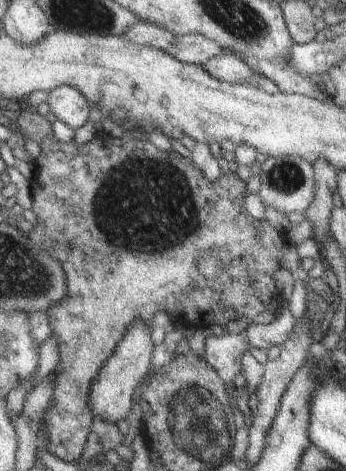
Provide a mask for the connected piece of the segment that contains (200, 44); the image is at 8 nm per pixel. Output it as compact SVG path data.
M199 34L177 35L175 42L165 52L185 64L201 65L205 60L209 60L213 56L223 56L223 54L241 58L239 52L219 46L217 42L213 42L210 38L203 38Z

